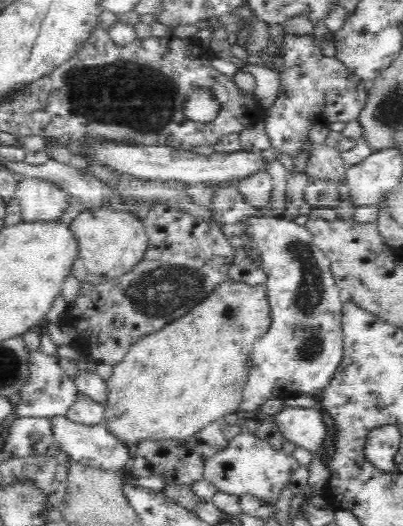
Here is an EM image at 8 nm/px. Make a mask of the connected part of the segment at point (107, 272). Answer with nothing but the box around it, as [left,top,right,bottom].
[71,209,149,285]

